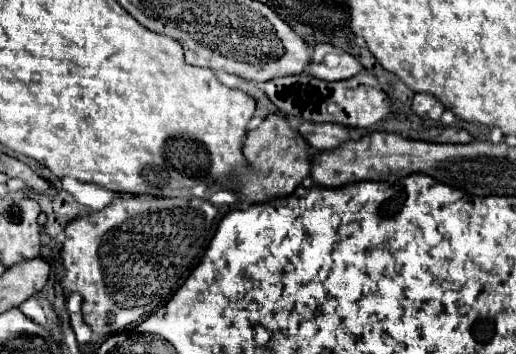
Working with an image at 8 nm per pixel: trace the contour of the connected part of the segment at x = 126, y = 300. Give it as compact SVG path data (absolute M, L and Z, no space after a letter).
M117 196L103 210L75 218L65 226L67 238L61 248L65 276L61 278L61 286L65 294L79 292L83 296L83 320L91 326L91 330L97 336L107 338L115 332L121 332L129 324L147 318L151 312L167 304L169 298L177 292L177 288L181 288L181 284L187 280L187 276L197 264L197 254L203 254L213 238L215 216L215 206L195 196Z

